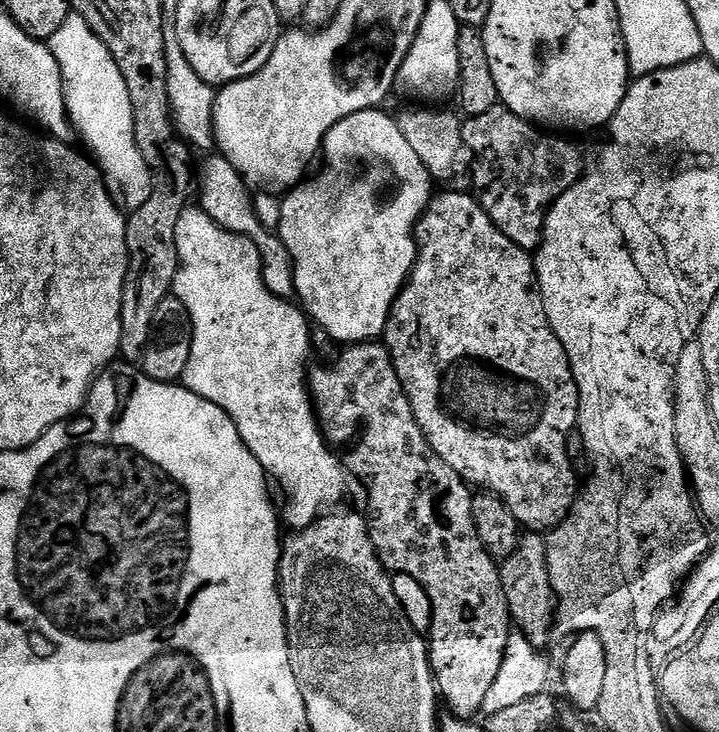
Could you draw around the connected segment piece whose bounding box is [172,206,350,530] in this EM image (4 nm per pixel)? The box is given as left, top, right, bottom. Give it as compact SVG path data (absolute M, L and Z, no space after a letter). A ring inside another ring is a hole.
M189 206L182 212L181 217L178 218L175 241L178 245L179 268L175 274L172 292L190 310L190 318L194 326L194 342L190 350L190 362L186 362L186 370L182 377L183 387L190 389L194 394L198 394L210 402L214 402L222 410L228 412L228 417L234 422L234 426L238 426L238 434L242 438L242 442L246 442L246 446L254 454L254 458L258 458L258 462L263 466L265 473L274 481L275 487L277 484L284 491L285 498L288 499L288 505L282 508L283 523L287 527L289 524L289 529L292 530L308 528L314 521L319 520L321 516L339 505L336 503L343 498L344 491L347 490L348 484L350 485L341 457L329 448L324 433L320 430L320 421L316 419L316 409L306 383L310 371L308 351L311 353L314 348L309 317L291 299L276 297L266 288L263 284L263 274L260 269L259 252L255 245L243 235L232 233L217 225L214 219L210 218L200 207Z

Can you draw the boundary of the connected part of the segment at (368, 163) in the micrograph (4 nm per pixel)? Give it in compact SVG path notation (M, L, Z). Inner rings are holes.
M375 108L350 114L333 126L324 135L322 160L323 156L324 169L283 197L278 233L293 258L296 296L311 323L324 328L340 346L376 342L383 337L390 310L416 266L416 226L434 195L434 178L406 142L399 123Z

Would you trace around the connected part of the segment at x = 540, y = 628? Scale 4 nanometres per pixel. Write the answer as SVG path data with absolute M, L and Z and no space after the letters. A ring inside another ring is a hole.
M525 531L520 537L516 549L499 565L500 569L500 581L504 587L504 593L506 594L506 602L508 603L508 609L512 615L513 625L525 636L523 639L527 641L529 645L533 644L534 647L540 648L536 650L544 650L544 647L548 644L548 639L552 636L552 624L554 628L554 617L558 612L558 604L554 599L554 593L552 591L552 583L550 582L550 574L548 573L548 545L545 537L539 532Z

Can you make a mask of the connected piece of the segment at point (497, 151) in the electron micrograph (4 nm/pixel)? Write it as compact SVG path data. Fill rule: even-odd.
M503 106L467 117L462 127L464 148L467 155L472 155L472 184L480 205L510 242L519 248L537 249L543 242L544 223L554 202L586 171L579 146L564 146L563 135L541 130Z

